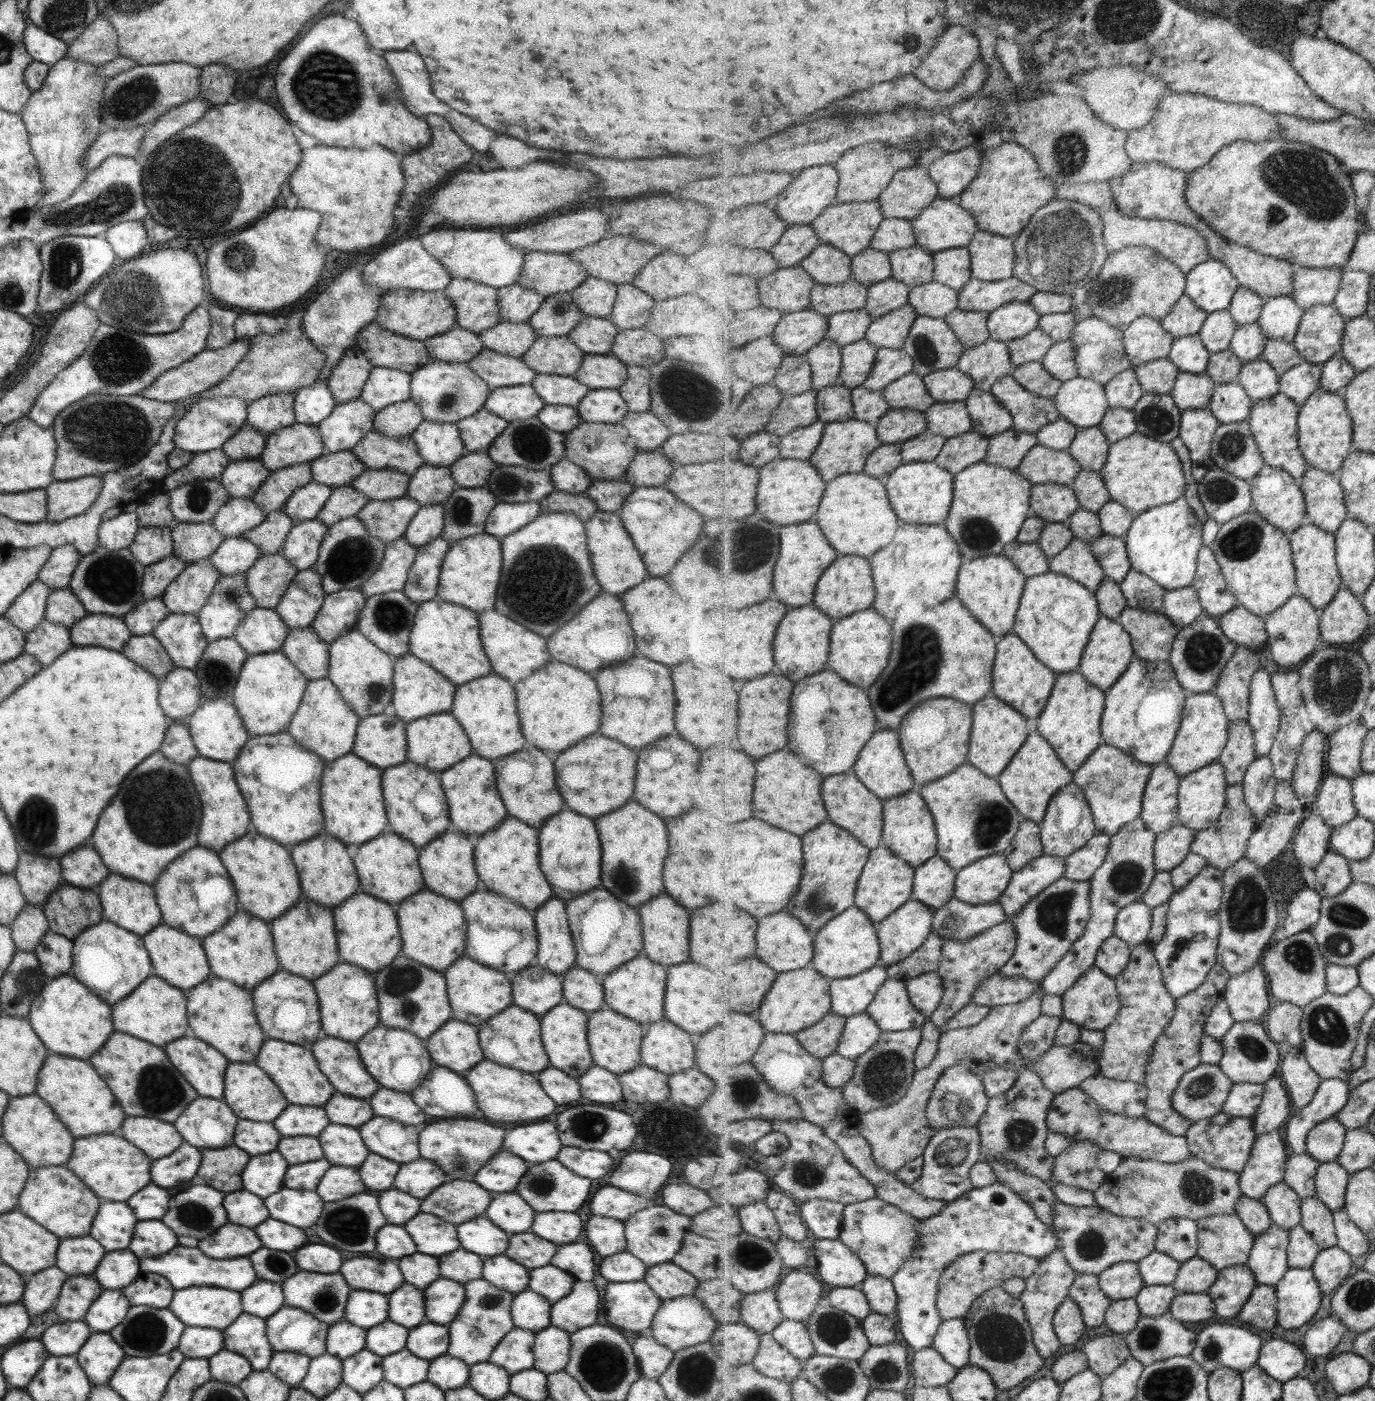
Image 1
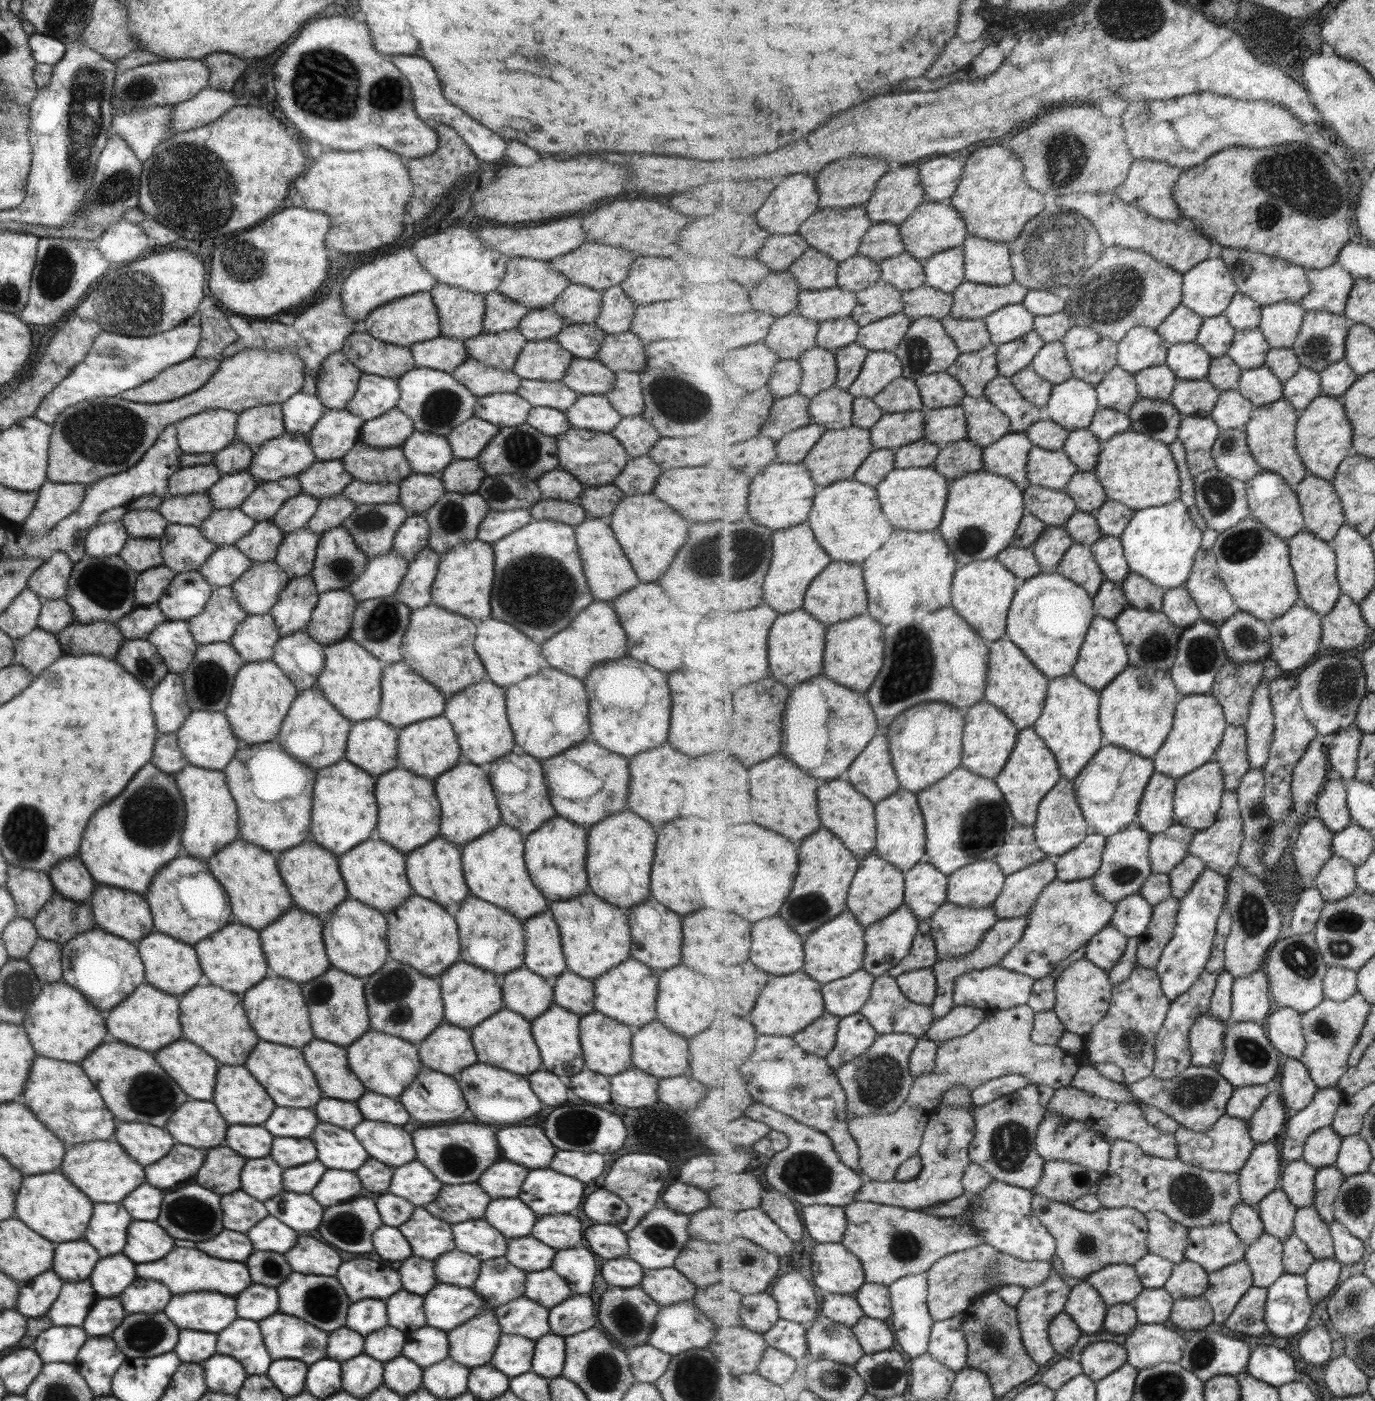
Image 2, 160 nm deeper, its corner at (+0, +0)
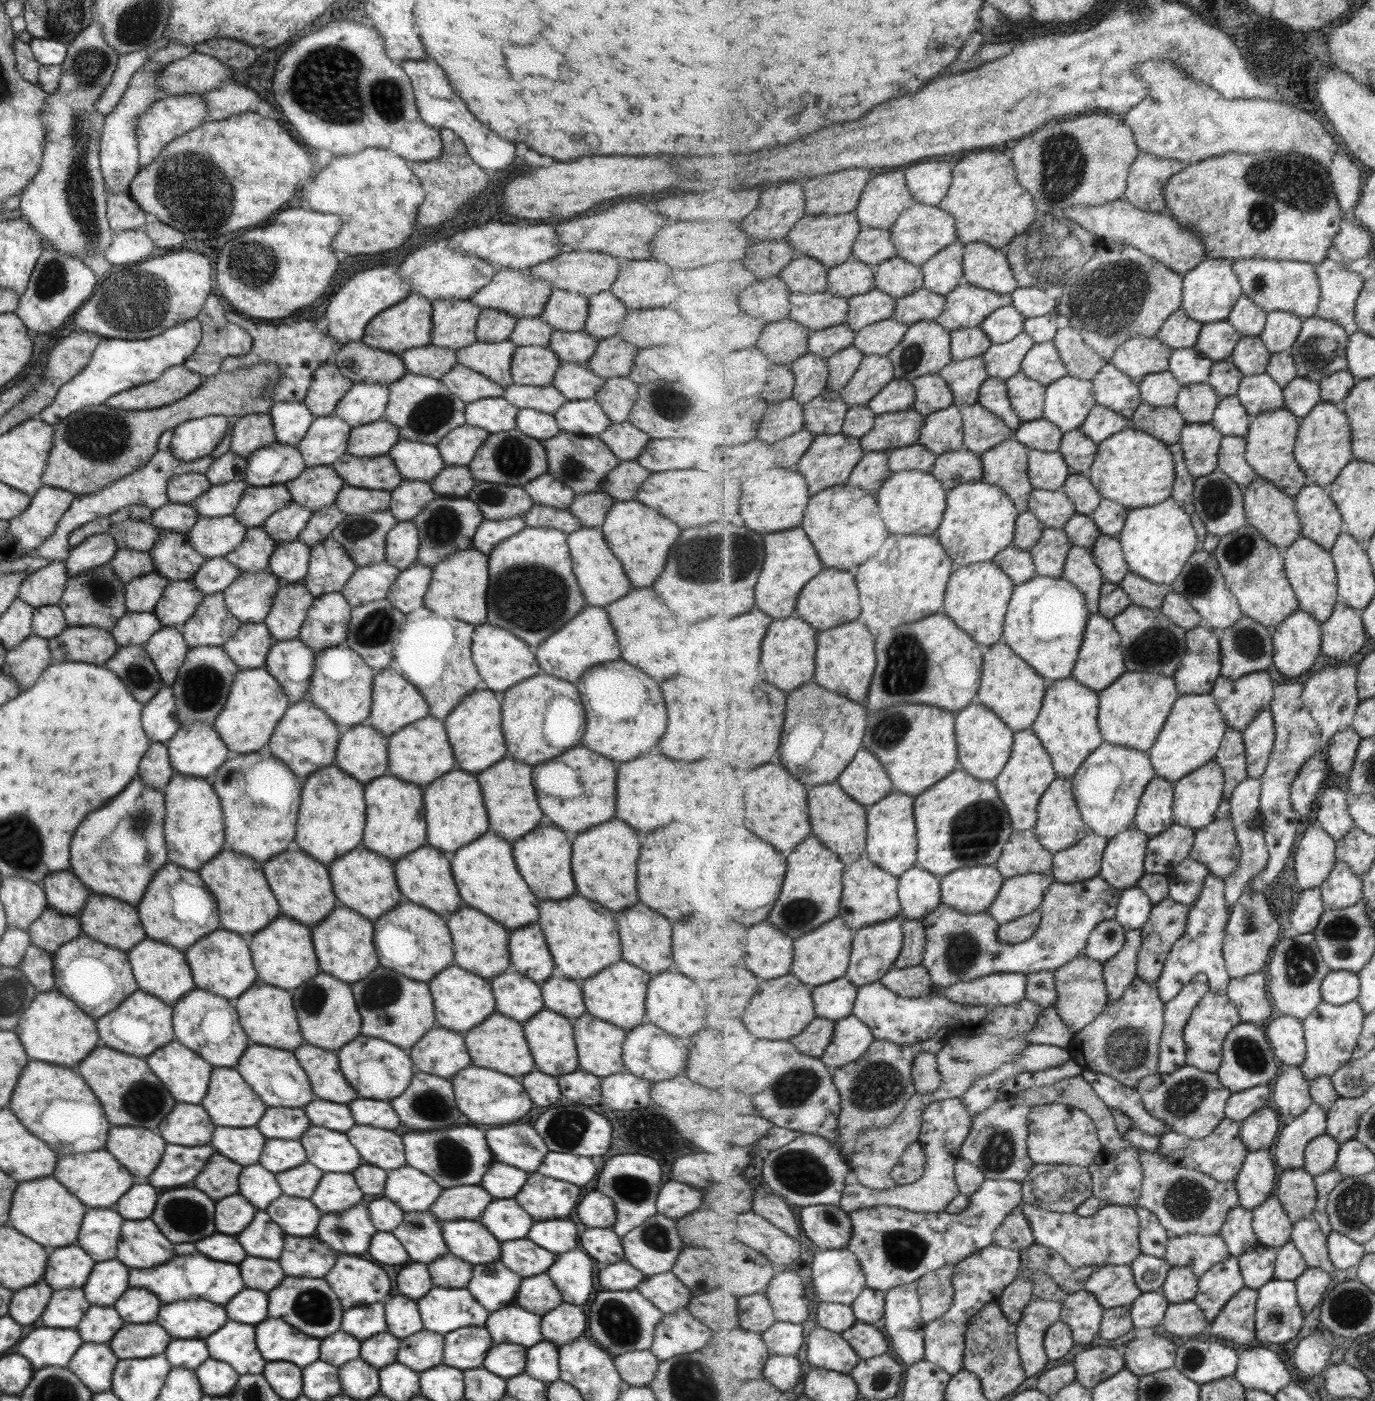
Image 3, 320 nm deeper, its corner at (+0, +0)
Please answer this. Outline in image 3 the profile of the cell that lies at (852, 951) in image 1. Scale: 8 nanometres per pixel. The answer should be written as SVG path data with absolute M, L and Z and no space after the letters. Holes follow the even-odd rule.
M839 916L821 925L818 929L800 936L794 942L792 973L812 988L847 976L855 932L856 930L847 926L846 921Z

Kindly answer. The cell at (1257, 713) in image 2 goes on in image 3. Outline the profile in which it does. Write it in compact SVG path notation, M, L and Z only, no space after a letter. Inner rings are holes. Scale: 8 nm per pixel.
M1265 707L1253 719L1251 725L1243 732L1243 736L1246 743L1248 776L1261 779L1266 774L1276 741L1276 726L1270 707Z

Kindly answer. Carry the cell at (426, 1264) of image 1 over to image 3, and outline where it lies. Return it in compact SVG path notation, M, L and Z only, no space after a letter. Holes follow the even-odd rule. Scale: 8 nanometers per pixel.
M413 1262L399 1270L396 1276L395 1286L403 1296L416 1301L421 1298L433 1286L425 1264Z

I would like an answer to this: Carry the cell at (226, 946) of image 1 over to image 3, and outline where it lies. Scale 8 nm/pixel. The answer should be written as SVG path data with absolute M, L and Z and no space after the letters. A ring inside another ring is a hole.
M218 928L203 935L184 952L195 989L206 990L227 1001L234 1001L257 980L247 939L236 933Z

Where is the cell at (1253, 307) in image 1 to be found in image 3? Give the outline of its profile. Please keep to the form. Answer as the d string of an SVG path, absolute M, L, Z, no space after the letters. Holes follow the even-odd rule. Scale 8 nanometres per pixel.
M1243 295L1235 303L1234 312L1228 321L1242 334L1247 336L1260 336L1266 328L1268 312L1263 310L1254 299Z

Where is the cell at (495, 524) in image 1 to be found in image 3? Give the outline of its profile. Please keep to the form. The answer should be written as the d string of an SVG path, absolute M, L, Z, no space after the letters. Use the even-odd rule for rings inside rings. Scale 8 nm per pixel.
M522 516L503 520L483 519L475 534L471 537L472 548L483 556L487 556L498 542L517 534L520 530L523 530L523 527Z

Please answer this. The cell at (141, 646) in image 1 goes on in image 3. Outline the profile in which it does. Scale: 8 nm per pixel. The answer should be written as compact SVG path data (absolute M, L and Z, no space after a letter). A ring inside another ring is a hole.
M143 646L119 647L103 666L121 681L133 700L142 706L163 685Z

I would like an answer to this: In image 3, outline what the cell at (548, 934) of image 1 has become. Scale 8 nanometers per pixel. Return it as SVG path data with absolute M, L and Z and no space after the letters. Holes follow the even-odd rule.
M536 923L510 931L507 948L512 969L539 987L555 967Z

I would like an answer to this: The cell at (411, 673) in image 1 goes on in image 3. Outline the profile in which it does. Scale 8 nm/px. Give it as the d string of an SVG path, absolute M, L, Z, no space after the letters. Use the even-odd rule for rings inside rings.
M387 666L374 672L371 679L371 712L368 715L368 724L381 736L387 738L402 726L411 724L429 714L423 697L402 676L397 674L394 667Z

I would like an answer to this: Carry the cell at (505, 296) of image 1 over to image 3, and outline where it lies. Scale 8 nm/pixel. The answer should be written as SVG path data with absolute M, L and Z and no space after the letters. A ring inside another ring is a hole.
M481 309L474 330L476 342L503 342L516 323L515 316L498 310Z

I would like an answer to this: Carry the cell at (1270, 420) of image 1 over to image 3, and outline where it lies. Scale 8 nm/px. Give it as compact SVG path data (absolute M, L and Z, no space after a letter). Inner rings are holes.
M1287 408L1270 410L1257 417L1252 417L1252 419L1250 432L1245 436L1248 442L1247 462L1250 462L1259 477L1266 478L1285 494L1296 498L1302 492L1302 488L1311 481L1311 478L1306 475L1306 471L1299 466L1294 453L1301 419Z

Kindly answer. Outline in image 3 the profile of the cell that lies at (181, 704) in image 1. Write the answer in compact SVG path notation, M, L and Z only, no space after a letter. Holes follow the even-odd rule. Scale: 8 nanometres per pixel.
M162 685L143 705L140 721L147 740L163 744L181 727L175 716L175 703L169 686Z

